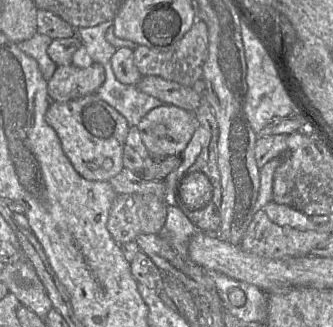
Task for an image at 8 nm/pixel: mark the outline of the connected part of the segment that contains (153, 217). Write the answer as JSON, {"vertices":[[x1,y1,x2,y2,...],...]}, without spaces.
{"vertices":[[117,194,112,202,108,230,121,246,143,234,163,235,167,203,152,194]]}

